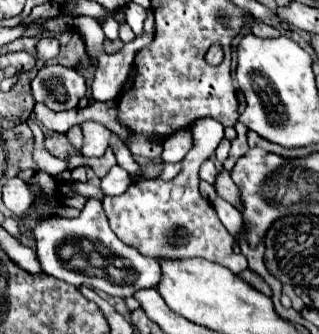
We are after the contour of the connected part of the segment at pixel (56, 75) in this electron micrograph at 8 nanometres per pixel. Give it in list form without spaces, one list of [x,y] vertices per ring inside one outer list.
[[[42,66],[32,80],[34,102],[46,104],[50,110],[76,108],[78,100],[86,94],[84,76],[66,66]]]

